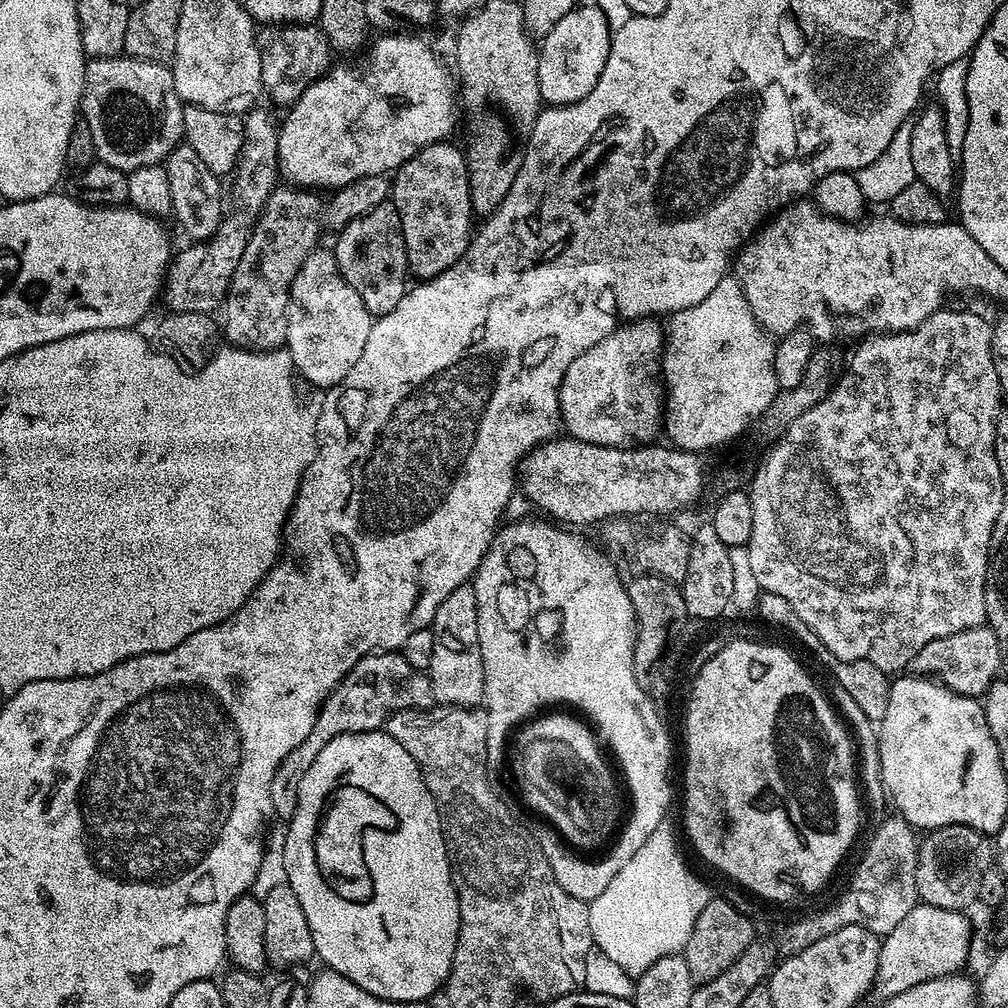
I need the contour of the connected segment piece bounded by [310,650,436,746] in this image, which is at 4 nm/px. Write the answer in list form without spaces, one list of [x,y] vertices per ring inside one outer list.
[[[399,651],[371,652],[342,678],[342,682],[325,698],[310,737],[313,745],[325,744],[335,736],[351,732],[374,732],[383,729],[388,719],[402,710],[428,710],[436,704],[427,671],[410,666]]]

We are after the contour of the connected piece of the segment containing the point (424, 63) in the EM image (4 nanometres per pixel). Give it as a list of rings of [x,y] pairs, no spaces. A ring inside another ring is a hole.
[[[380,34],[371,41],[370,47],[367,49],[368,61],[364,64],[364,73],[359,76],[352,68],[336,68],[329,67],[323,76],[318,77],[309,84],[308,89],[297,98],[295,104],[287,109],[288,117],[285,118],[284,124],[279,125],[278,131],[278,154],[276,155],[276,163],[278,172],[281,177],[284,176],[289,185],[303,188],[305,190],[321,190],[320,188],[328,188],[327,190],[335,190],[344,188],[350,182],[354,182],[358,178],[366,178],[367,176],[384,176],[385,174],[395,173],[397,168],[401,168],[407,160],[414,158],[414,154],[418,154],[426,146],[438,144],[449,139],[448,136],[456,128],[456,104],[458,108],[458,84],[454,79],[451,71],[443,72],[440,64],[436,61],[436,56],[432,53],[432,48],[426,41],[420,37],[420,34],[412,34],[416,36],[404,36],[408,34]],[[392,100],[408,100],[405,104],[400,104],[396,108],[396,104]]]

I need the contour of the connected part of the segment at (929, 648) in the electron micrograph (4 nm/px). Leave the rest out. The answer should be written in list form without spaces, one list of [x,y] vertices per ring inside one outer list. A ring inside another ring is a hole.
[[[981,626],[962,630],[958,634],[946,634],[946,638],[934,638],[934,642],[926,642],[926,646],[922,646],[918,654],[914,654],[910,668],[915,675],[935,678],[960,696],[980,698],[1001,675],[1000,659],[1000,643],[994,630]]]

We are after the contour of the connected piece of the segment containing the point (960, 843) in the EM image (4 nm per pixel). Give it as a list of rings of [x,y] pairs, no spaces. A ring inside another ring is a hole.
[[[951,824],[933,828],[928,836],[919,841],[916,850],[916,894],[923,903],[938,906],[941,913],[958,912],[967,909],[967,904],[976,904],[980,894],[980,879],[987,868],[994,864],[994,844],[985,833],[970,826]]]

